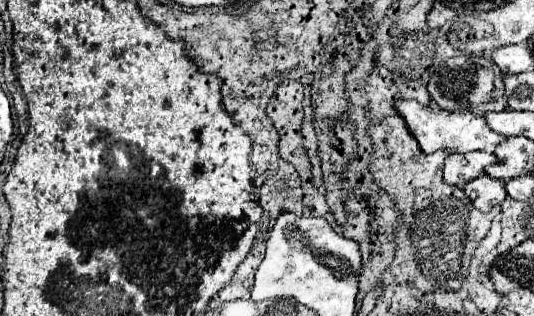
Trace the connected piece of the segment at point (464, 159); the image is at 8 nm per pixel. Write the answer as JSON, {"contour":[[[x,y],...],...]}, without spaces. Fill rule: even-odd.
{"contour":[[[476,150],[466,154],[450,154],[444,162],[444,180],[458,188],[464,188],[470,180],[486,174],[486,166],[496,164],[498,158],[494,154]]]}

